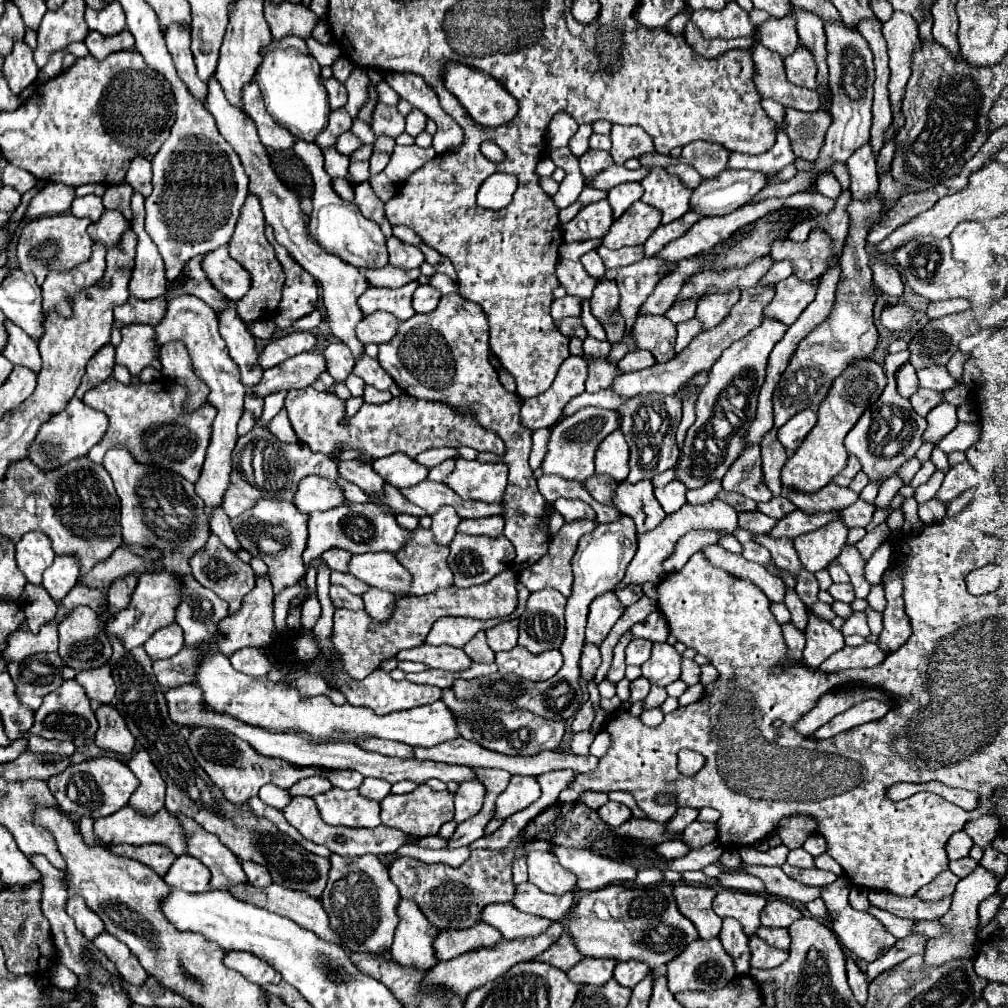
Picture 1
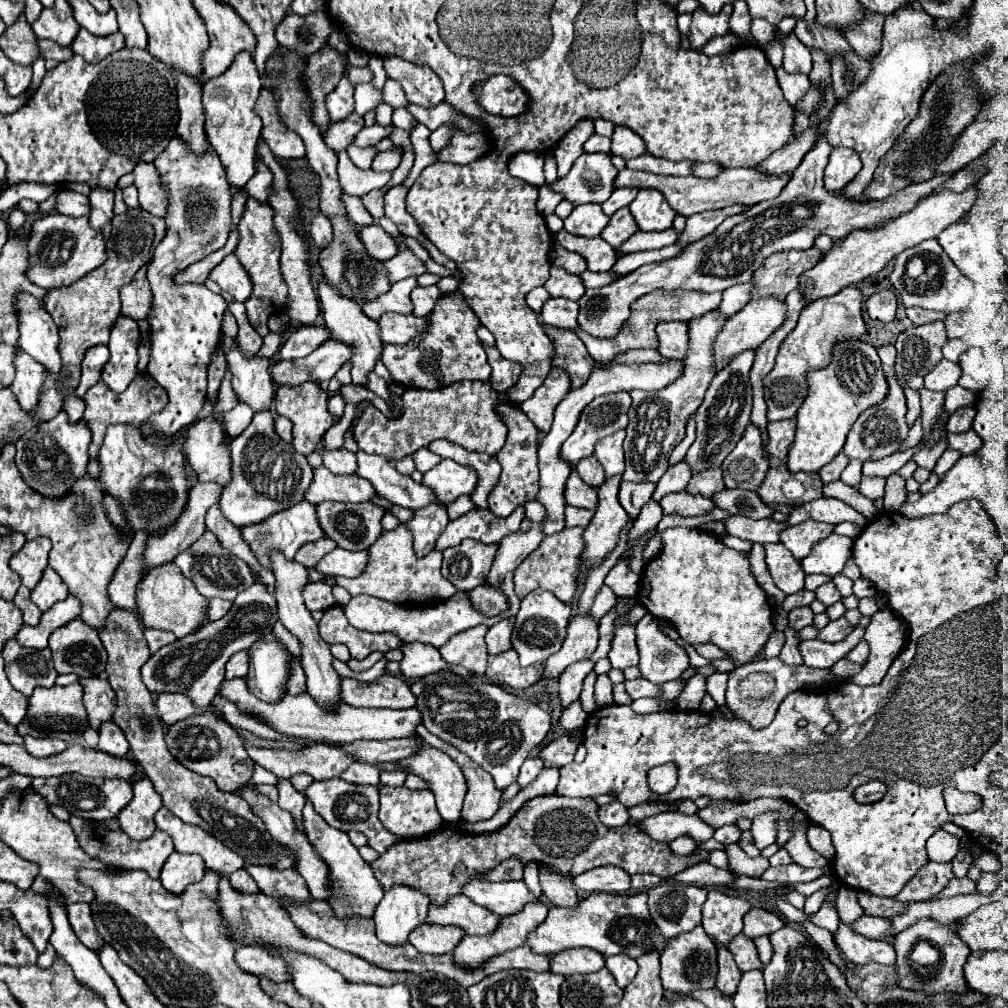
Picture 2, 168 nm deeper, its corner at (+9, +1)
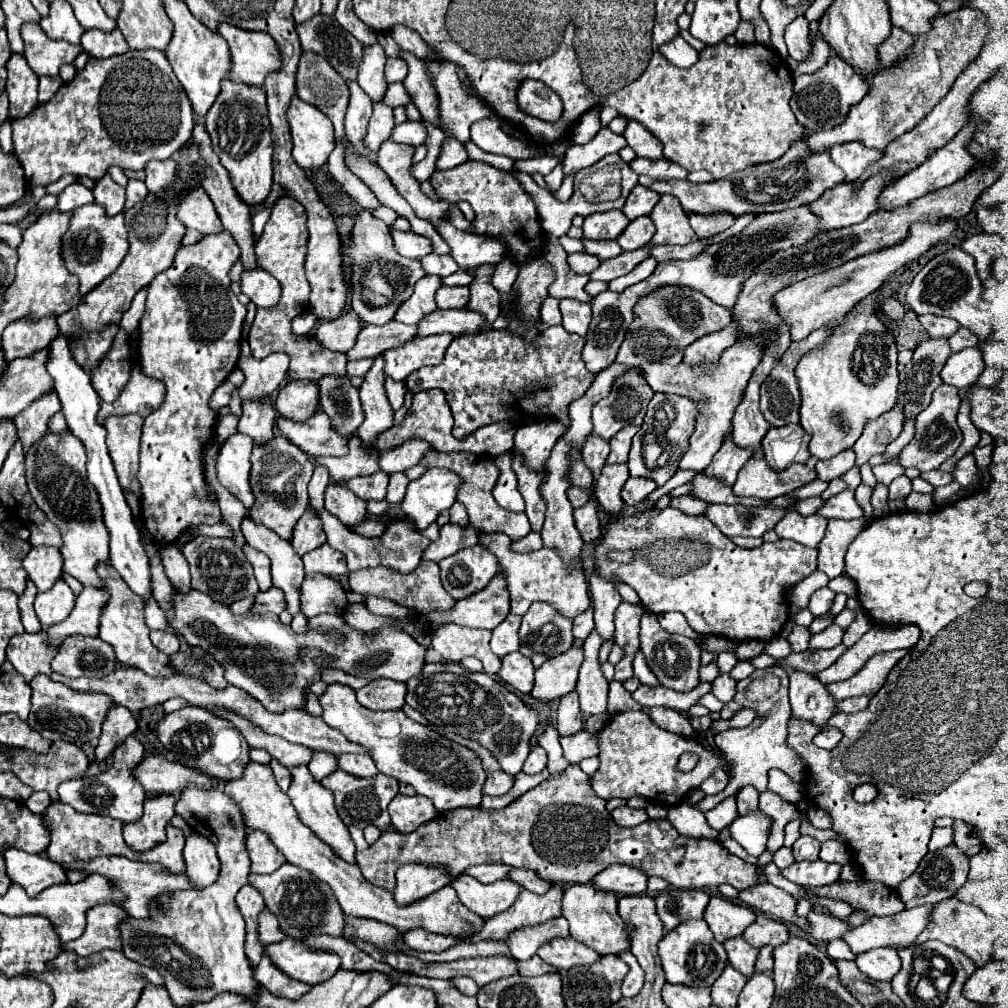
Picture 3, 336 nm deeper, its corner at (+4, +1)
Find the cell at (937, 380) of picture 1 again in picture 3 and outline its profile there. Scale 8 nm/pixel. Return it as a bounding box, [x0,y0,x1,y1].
[942,348,984,390]

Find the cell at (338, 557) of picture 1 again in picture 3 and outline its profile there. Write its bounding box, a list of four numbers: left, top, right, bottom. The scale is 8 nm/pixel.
[292,506,326,556]

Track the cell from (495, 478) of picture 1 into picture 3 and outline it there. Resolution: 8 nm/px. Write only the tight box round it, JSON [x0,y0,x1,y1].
[400,468,462,530]

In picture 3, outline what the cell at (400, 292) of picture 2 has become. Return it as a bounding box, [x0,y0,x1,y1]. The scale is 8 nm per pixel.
[394,276,442,324]

